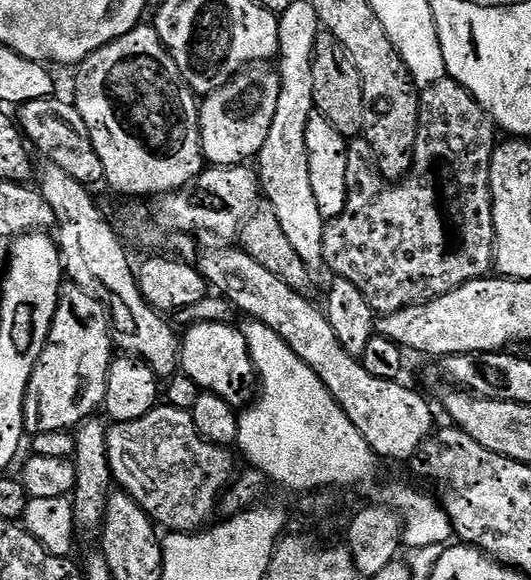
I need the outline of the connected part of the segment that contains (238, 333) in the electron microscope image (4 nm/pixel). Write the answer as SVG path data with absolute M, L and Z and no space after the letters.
M204 321L189 326L185 330L186 337L184 333L180 341L180 369L185 377L198 385L199 390L220 395L220 399L224 399L232 406L246 407L256 396L256 374L246 337L237 324L235 326L230 324L226 321Z

